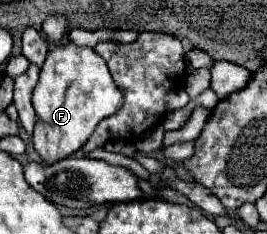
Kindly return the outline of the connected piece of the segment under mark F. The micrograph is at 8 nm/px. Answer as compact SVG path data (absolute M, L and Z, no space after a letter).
M68 42L68 44L60 44L60 46L48 50L46 60L40 68L40 80L32 92L32 104L36 110L36 126L34 126L34 134L32 134L34 150L40 154L40 158L46 164L56 164L58 160L68 158L70 154L78 152L86 144L86 140L92 136L96 124L102 118L106 118L118 110L118 106L122 104L122 92L114 84L106 62L102 60L102 56L98 56L94 52L94 48L76 46L76 44Z

